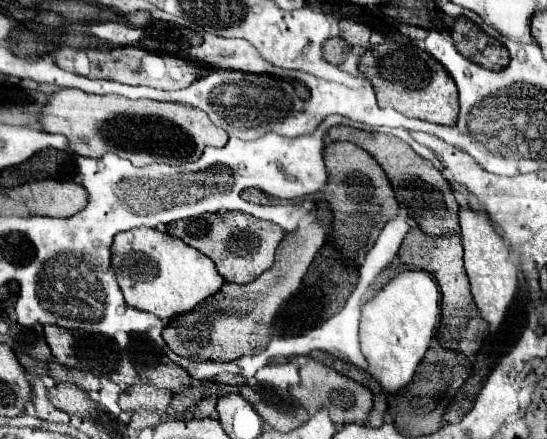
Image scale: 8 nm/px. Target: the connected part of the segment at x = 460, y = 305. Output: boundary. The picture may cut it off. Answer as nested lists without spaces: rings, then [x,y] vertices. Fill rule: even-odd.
[[[413,225],[399,249],[399,259],[401,263],[415,267],[415,269],[425,269],[429,271],[441,289],[441,323],[437,327],[437,341],[441,343],[441,347],[451,349],[451,351],[461,351],[465,355],[477,353],[483,339],[489,335],[487,323],[479,317],[477,307],[473,303],[471,297],[471,289],[469,289],[469,279],[465,275],[463,269],[463,245],[461,239],[455,235],[445,235],[445,237],[437,237],[431,239],[425,233],[421,233],[421,229],[417,225]]]

